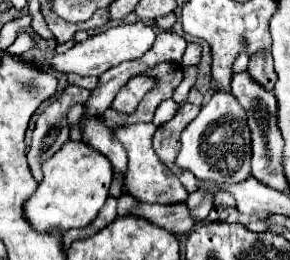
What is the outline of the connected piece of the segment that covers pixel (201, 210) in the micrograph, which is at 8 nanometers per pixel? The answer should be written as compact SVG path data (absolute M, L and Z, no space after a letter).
M216 90L210 102L202 106L200 114L182 132L182 150L176 160L176 164L182 170L190 170L200 184L199 191L189 195L186 201L190 214L198 222L204 222L210 210L214 208L214 196L210 196L210 186L238 184L250 178L250 158L252 158L252 142L250 128L246 122L246 110L238 104L234 94Z

